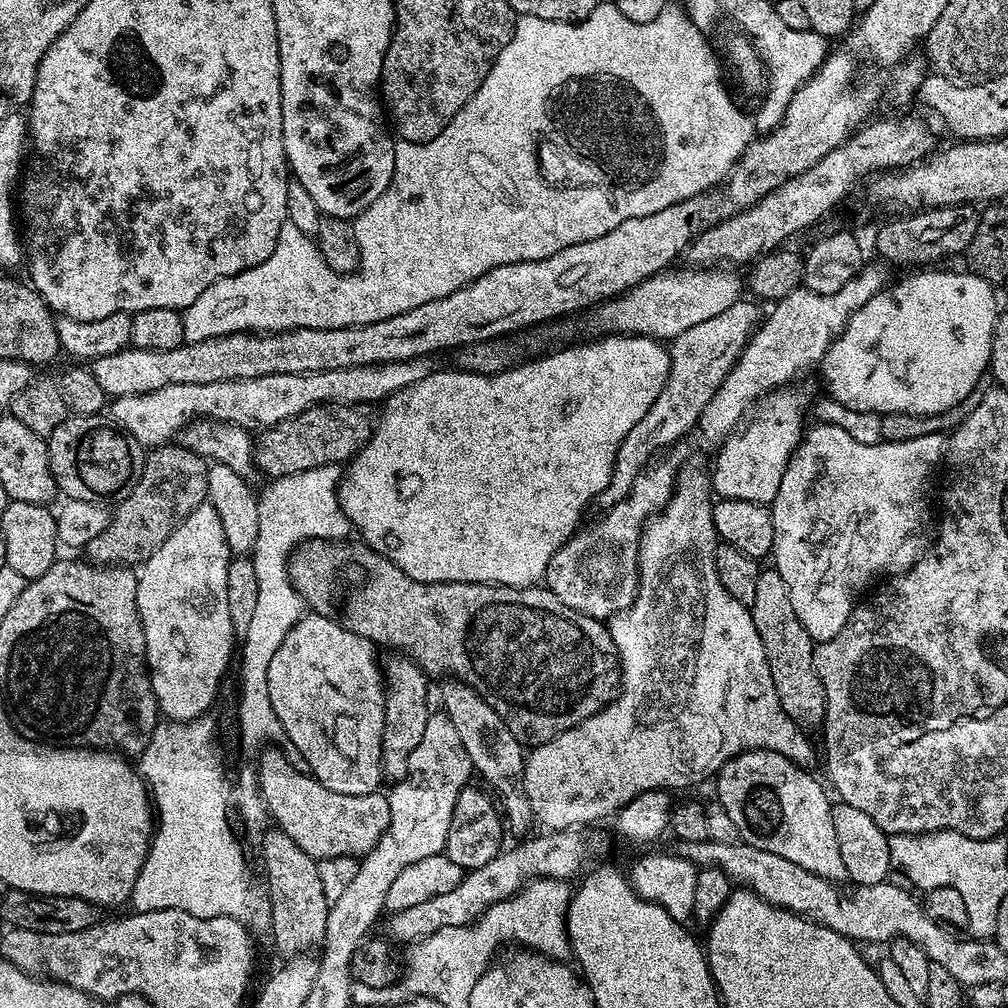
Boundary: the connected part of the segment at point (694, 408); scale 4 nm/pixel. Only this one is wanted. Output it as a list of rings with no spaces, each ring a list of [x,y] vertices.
[[[747,299],[736,300],[730,310],[722,310],[722,314],[706,322],[698,322],[698,326],[690,326],[690,330],[671,340],[668,348],[670,374],[666,378],[666,386],[662,386],[662,394],[654,398],[654,406],[650,406],[650,410],[642,414],[642,422],[638,422],[638,426],[634,426],[634,430],[630,430],[630,434],[626,434],[626,438],[622,440],[622,446],[616,455],[612,480],[602,497],[605,505],[614,505],[628,496],[645,468],[668,450],[663,448],[678,443],[691,428],[693,431],[699,425],[702,410],[706,410],[710,398],[714,398],[718,386],[724,381],[728,371],[736,365],[740,353],[761,323],[761,305]]]

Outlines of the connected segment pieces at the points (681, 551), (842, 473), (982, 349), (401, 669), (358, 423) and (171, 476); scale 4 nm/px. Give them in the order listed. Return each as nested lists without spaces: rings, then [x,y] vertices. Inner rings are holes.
[[[681,467],[679,476],[676,477],[676,486],[668,504],[661,512],[656,513],[644,526],[644,533],[640,535],[640,585],[636,591],[634,602],[625,612],[619,612],[607,621],[610,638],[614,638],[614,646],[620,655],[620,690],[615,700],[602,709],[598,714],[586,718],[578,726],[558,734],[558,738],[550,738],[550,742],[535,745],[527,753],[524,761],[526,796],[533,807],[535,819],[545,824],[545,829],[559,830],[561,828],[579,829],[579,824],[592,824],[595,820],[604,820],[615,817],[620,809],[625,808],[640,792],[655,792],[657,790],[673,790],[672,788],[692,788],[703,780],[711,781],[719,773],[726,761],[733,760],[743,752],[755,752],[764,748],[768,752],[782,754],[787,760],[801,766],[808,766],[812,759],[817,759],[818,752],[812,749],[812,744],[807,740],[805,733],[797,728],[794,721],[782,710],[778,702],[778,694],[774,690],[774,678],[770,674],[770,666],[766,662],[766,650],[762,650],[762,638],[754,626],[749,605],[738,602],[722,586],[722,578],[718,578],[716,565],[716,550],[718,537],[714,526],[714,493],[712,491],[712,478],[707,471],[700,468]]]
[[[819,422],[813,423],[805,431],[800,445],[792,453],[786,466],[786,474],[782,474],[782,482],[778,486],[778,494],[771,502],[770,511],[774,522],[774,546],[771,555],[776,556],[774,567],[786,582],[786,590],[790,590],[790,602],[794,606],[794,614],[798,614],[798,622],[806,626],[806,634],[810,634],[813,642],[834,638],[846,626],[850,614],[856,609],[858,601],[869,591],[871,580],[901,576],[910,566],[920,561],[930,544],[930,528],[928,532],[928,500],[924,495],[928,492],[928,475],[936,463],[941,463],[942,453],[946,448],[945,437],[941,434],[926,434],[926,438],[914,438],[914,442],[881,442],[874,446],[866,446],[866,442],[854,442],[846,430],[838,426],[830,426]]]
[[[961,270],[961,272],[916,271],[920,272],[898,281],[897,284],[896,281],[889,283],[888,287],[878,294],[874,294],[874,298],[870,298],[870,302],[866,302],[866,306],[859,308],[848,319],[848,324],[832,341],[827,354],[820,361],[818,372],[824,375],[824,384],[828,387],[827,395],[833,400],[842,402],[842,406],[859,412],[879,412],[881,416],[886,414],[938,414],[950,410],[950,406],[958,406],[958,402],[962,402],[962,398],[966,398],[970,394],[970,390],[974,390],[976,383],[989,371],[992,337],[998,315],[998,309],[996,309],[997,289],[982,277],[975,276],[973,272],[967,270]]]
[[[403,654],[389,662],[388,668],[392,671],[392,684],[387,689],[384,698],[384,729],[380,743],[380,771],[383,779],[395,782],[406,778],[406,770],[410,766],[410,754],[422,742],[422,734],[426,734],[426,722],[430,715],[428,708],[429,677],[419,664],[408,659]]]
[[[320,404],[317,408],[306,410],[289,420],[283,420],[273,428],[263,429],[254,444],[254,459],[256,467],[261,473],[265,472],[268,478],[298,474],[302,470],[314,470],[314,466],[340,464],[351,461],[352,457],[360,453],[364,443],[372,437],[374,427],[374,410],[372,404]]]
[[[161,446],[151,453],[144,461],[144,469],[134,486],[134,490],[115,505],[106,530],[94,538],[86,549],[86,556],[97,566],[140,566],[154,554],[174,534],[174,530],[194,511],[199,504],[205,503],[208,494],[209,461],[199,456],[197,452],[183,446]]]

